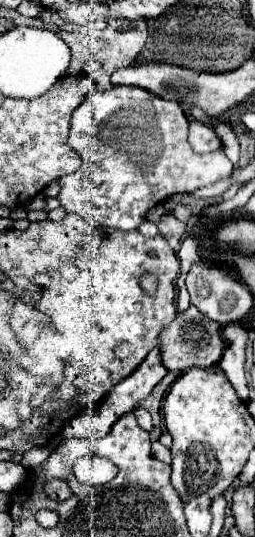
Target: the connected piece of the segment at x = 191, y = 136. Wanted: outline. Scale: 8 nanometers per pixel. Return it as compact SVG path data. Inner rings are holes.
M190 121L190 127L188 127L188 143L192 145L192 149L196 153L210 153L210 151L222 149L218 135L212 129L208 129L206 125L198 123L198 121Z

